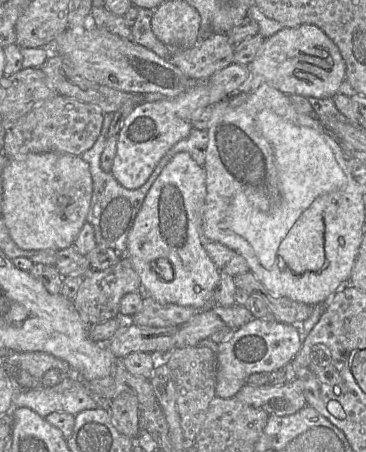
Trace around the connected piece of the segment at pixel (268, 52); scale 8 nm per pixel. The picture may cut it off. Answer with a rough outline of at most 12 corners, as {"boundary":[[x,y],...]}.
{"boundary":[[312,24],[266,38],[238,92],[333,98],[338,46]]}

